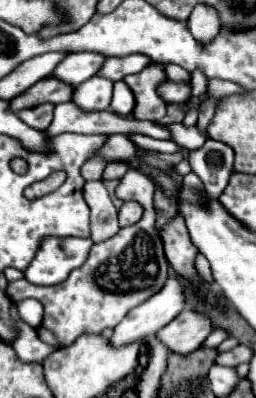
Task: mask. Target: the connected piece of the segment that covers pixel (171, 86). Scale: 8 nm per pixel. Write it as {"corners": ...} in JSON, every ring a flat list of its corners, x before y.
{"corners":[[165,79,159,87,157,87,157,93,161,99,165,99,167,103,183,103,185,99,191,97,191,83,175,83,175,81,169,81]]}

